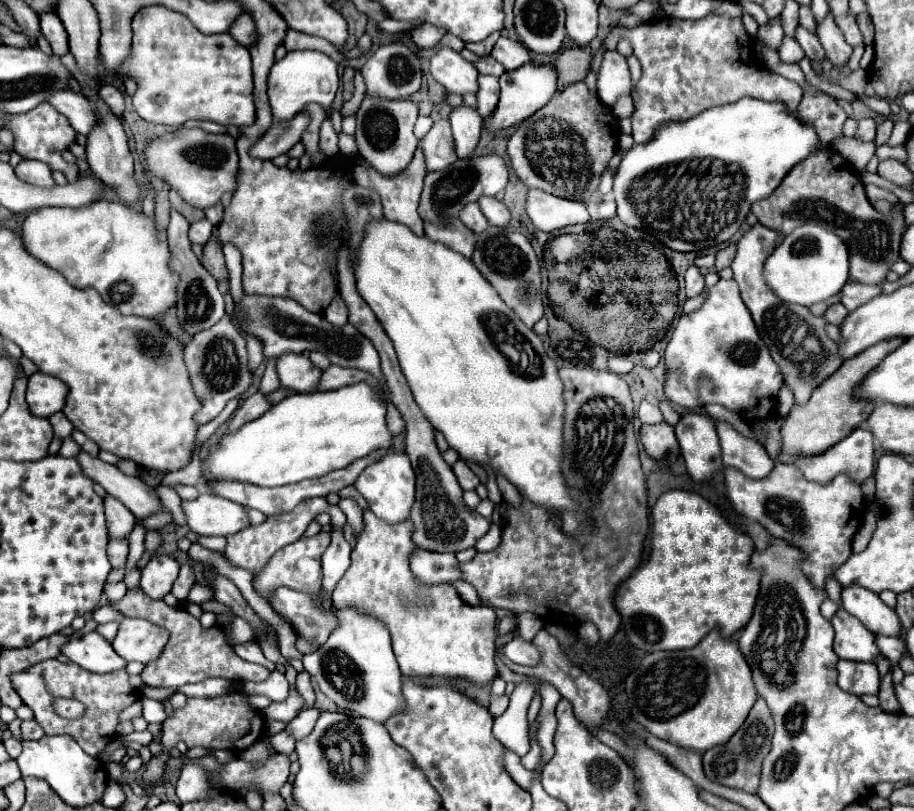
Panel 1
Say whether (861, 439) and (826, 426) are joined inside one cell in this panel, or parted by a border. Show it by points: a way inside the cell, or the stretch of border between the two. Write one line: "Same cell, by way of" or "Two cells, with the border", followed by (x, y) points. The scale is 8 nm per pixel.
Two cells, with the border (794, 463), (796, 460), (805, 459), (805, 457), (824, 455), (824, 452), (844, 441), (846, 436), (849, 436), (856, 428), (864, 426)

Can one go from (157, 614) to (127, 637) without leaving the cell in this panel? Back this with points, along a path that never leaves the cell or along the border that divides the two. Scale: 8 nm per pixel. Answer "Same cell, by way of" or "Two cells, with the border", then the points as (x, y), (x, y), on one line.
Two cells, with the border (125, 617), (148, 620), (148, 622), (168, 631), (169, 638), (162, 653), (155, 660), (149, 661), (145, 665)

